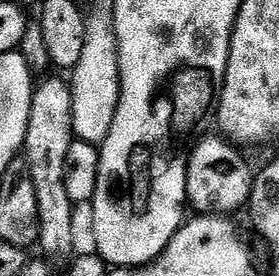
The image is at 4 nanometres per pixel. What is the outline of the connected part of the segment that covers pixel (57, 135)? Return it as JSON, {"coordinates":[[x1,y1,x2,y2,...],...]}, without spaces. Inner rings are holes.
{"coordinates":[[50,76,35,87,24,143,24,168,36,192,38,244,47,252,47,257,62,256,74,244,74,220,70,217,72,205,64,186,68,146,74,139,74,93,71,85,67,81,65,84,58,76]]}

